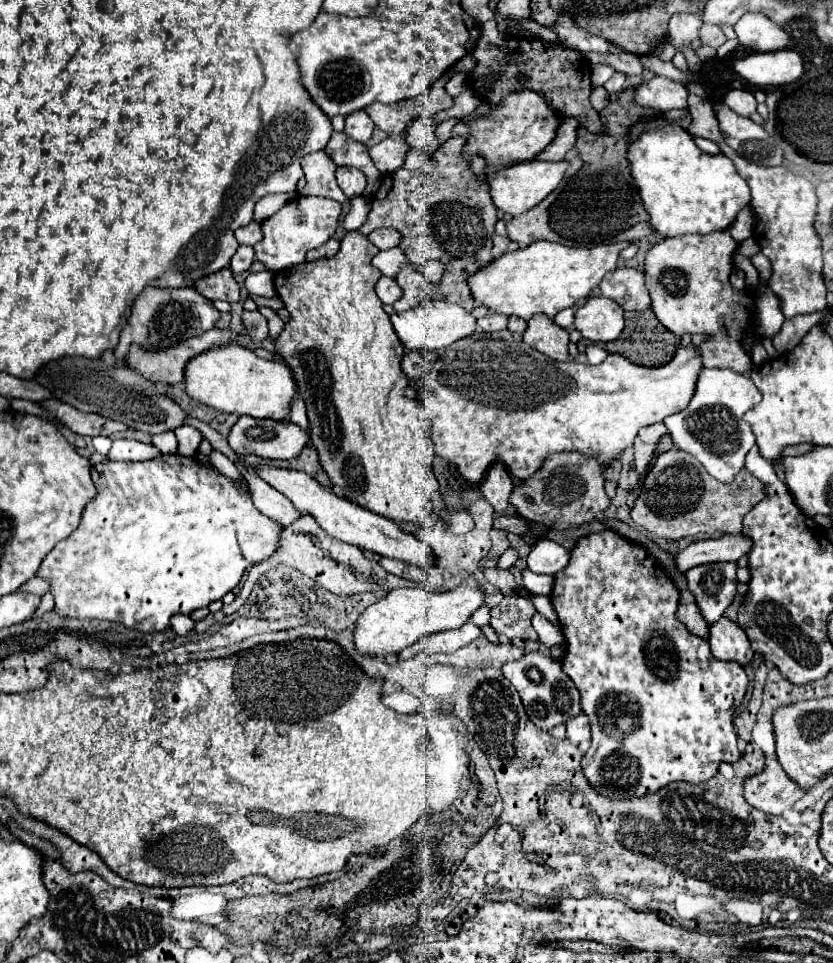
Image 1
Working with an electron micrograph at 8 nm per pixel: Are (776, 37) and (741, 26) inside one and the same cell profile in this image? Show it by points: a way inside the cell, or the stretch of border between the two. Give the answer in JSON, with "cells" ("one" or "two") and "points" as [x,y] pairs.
{"cells":"one","points":[[759,25]]}

